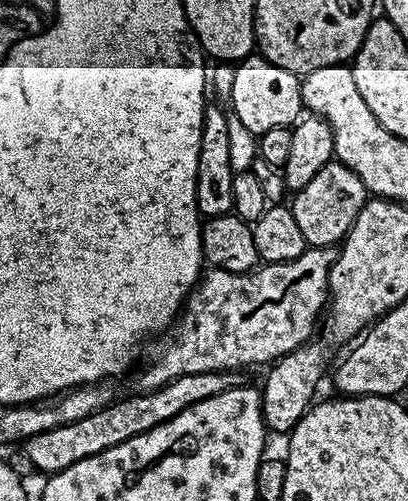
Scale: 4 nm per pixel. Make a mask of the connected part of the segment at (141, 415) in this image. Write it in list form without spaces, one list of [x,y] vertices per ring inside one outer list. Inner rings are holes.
[[[239,370],[178,376],[152,392],[141,390],[137,396],[127,396],[124,400],[112,399],[110,404],[77,422],[59,424],[53,430],[29,436],[21,450],[40,473],[60,472],[73,466],[73,462],[81,462],[81,458],[93,458],[93,454],[101,454],[101,450],[109,450],[109,446],[121,446],[121,442],[129,442],[129,438],[161,426],[181,414],[181,410],[189,410],[197,402],[205,402],[205,398],[213,398],[217,394],[225,394],[231,388],[240,387],[244,383],[243,376],[244,373]]]

